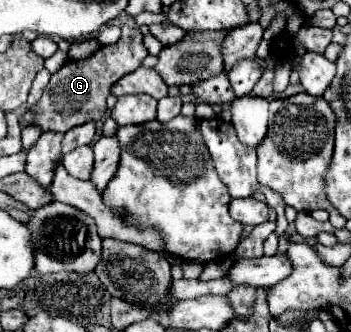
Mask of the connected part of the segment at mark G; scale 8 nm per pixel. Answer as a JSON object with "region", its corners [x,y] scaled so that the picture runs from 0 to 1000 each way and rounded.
{"region":[[[348,81],[348,111],[330,136],[285,142],[268,166],[234,184],[211,184],[211,178],[188,184],[148,226],[120,298],[57,352],[57,383],[68,389],[74,377],[103,377],[120,395],[188,401],[194,389],[228,370],[291,358],[291,346],[302,340],[302,292],[313,286],[313,262],[342,232],[387,214],[416,166],[422,154],[405,130],[405,99],[376,81]]]}

